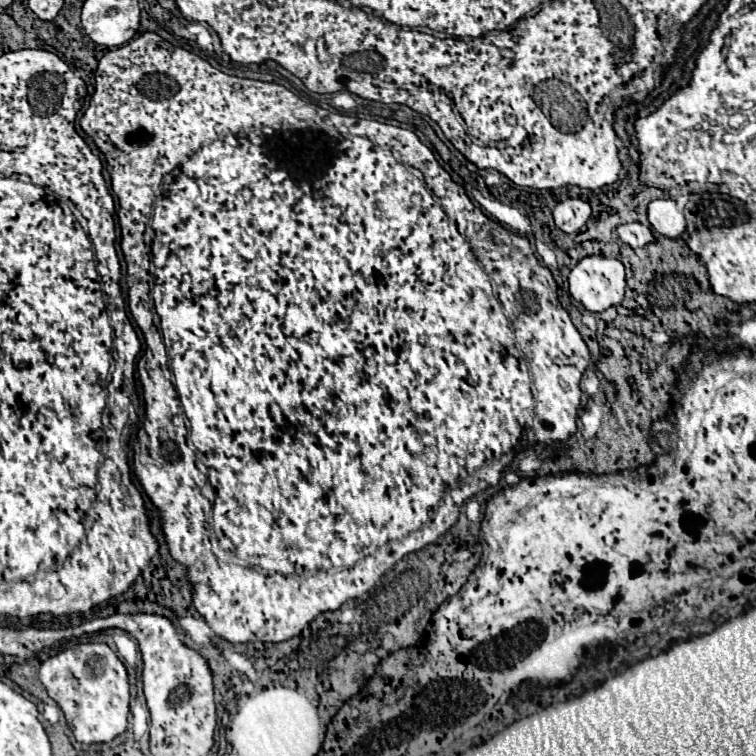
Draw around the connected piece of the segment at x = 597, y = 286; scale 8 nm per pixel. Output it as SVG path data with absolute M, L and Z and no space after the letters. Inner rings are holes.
M588 256L570 272L570 294L588 312L604 312L624 300L624 264L606 256Z

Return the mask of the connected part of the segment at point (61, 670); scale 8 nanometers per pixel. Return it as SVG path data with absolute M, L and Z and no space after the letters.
M100 642L76 644L51 656L40 666L40 682L62 708L66 722L80 744L110 742L126 730L130 686L120 658Z

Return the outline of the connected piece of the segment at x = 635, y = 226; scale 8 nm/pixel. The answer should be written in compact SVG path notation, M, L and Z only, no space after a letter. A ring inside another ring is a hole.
M640 222L622 224L622 226L618 226L618 232L620 232L620 240L632 248L642 248L646 244L656 242L650 228ZM624 232L626 232L626 236L624 236Z

